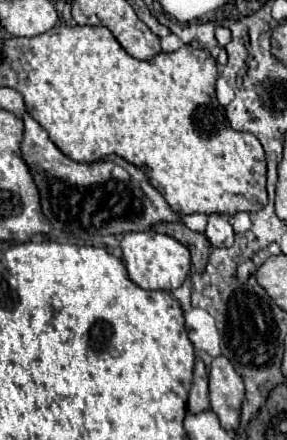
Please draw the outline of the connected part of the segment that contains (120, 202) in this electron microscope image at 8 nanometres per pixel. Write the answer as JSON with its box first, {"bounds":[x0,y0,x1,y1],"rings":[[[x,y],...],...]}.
{"bounds":[21,113,181,237],"rings":[[[23,113],[21,119],[25,123],[21,159],[29,167],[39,189],[43,215],[55,229],[77,237],[125,235],[131,231],[145,231],[159,221],[181,221],[181,217],[169,209],[163,195],[149,185],[145,173],[135,165],[117,155],[93,163],[73,161],[55,147],[47,131],[29,113]]]}

